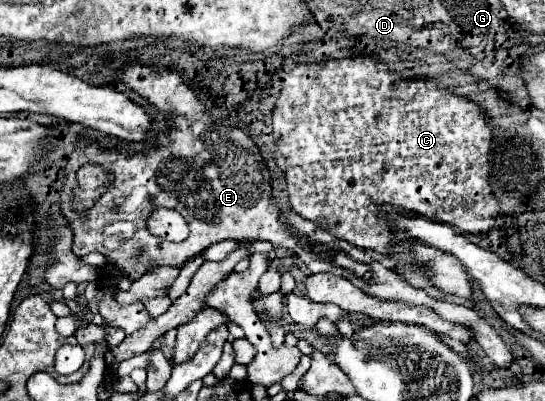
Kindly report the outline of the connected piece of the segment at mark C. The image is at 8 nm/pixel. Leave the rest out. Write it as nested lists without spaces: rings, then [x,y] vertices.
[[[355,57],[355,59],[339,59],[339,61],[327,61],[327,63],[311,63],[311,65],[299,65],[295,67],[283,81],[283,89],[275,101],[273,107],[273,137],[277,139],[279,153],[285,157],[285,177],[287,177],[287,191],[289,201],[295,213],[299,213],[303,219],[315,221],[325,231],[335,233],[335,237],[351,239],[351,245],[361,249],[373,249],[377,253],[385,253],[391,237],[391,227],[387,221],[377,217],[377,205],[381,203],[395,203],[393,207],[399,211],[411,211],[413,215],[421,215],[427,219],[435,217],[435,211],[443,211],[443,221],[449,225],[457,225],[459,219],[459,231],[461,233],[485,233],[495,225],[495,217],[499,213],[497,201],[491,197],[489,187],[489,145],[491,145],[491,127],[485,123],[479,107],[463,97],[457,97],[453,93],[447,93],[445,89],[439,89],[437,85],[417,79],[407,81],[401,75],[393,75],[387,71],[383,63],[375,63],[369,57]]]

